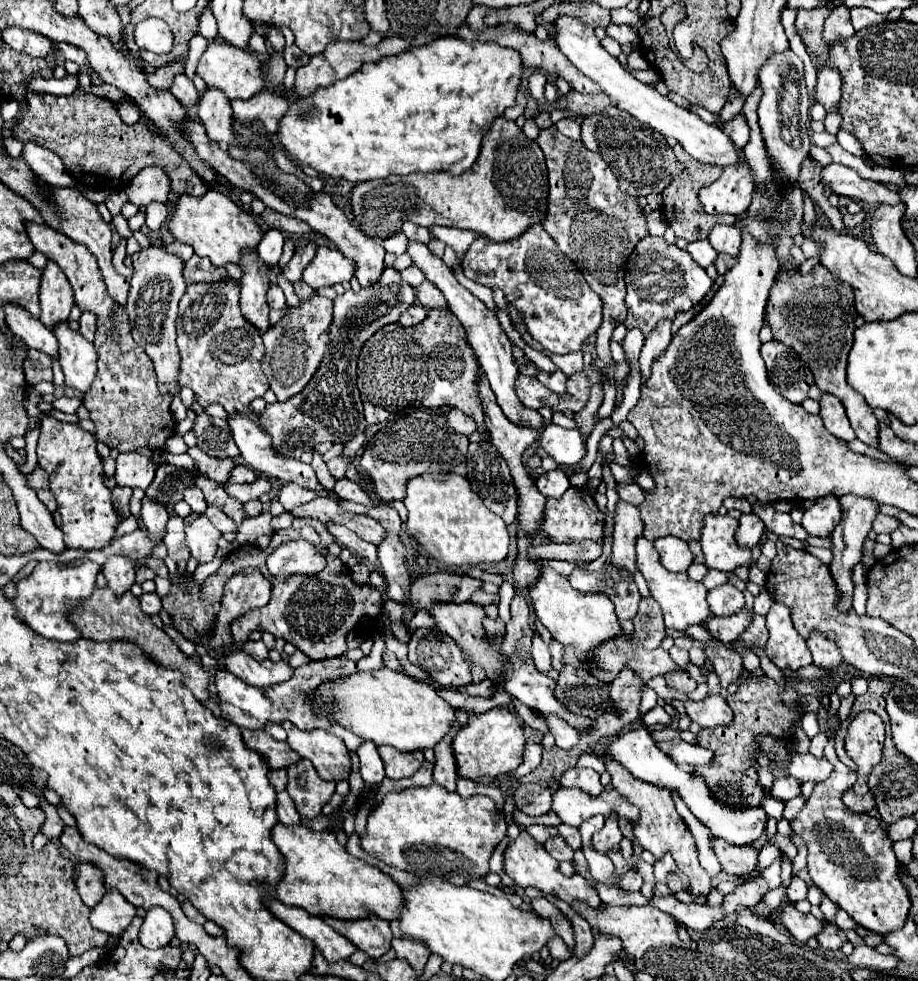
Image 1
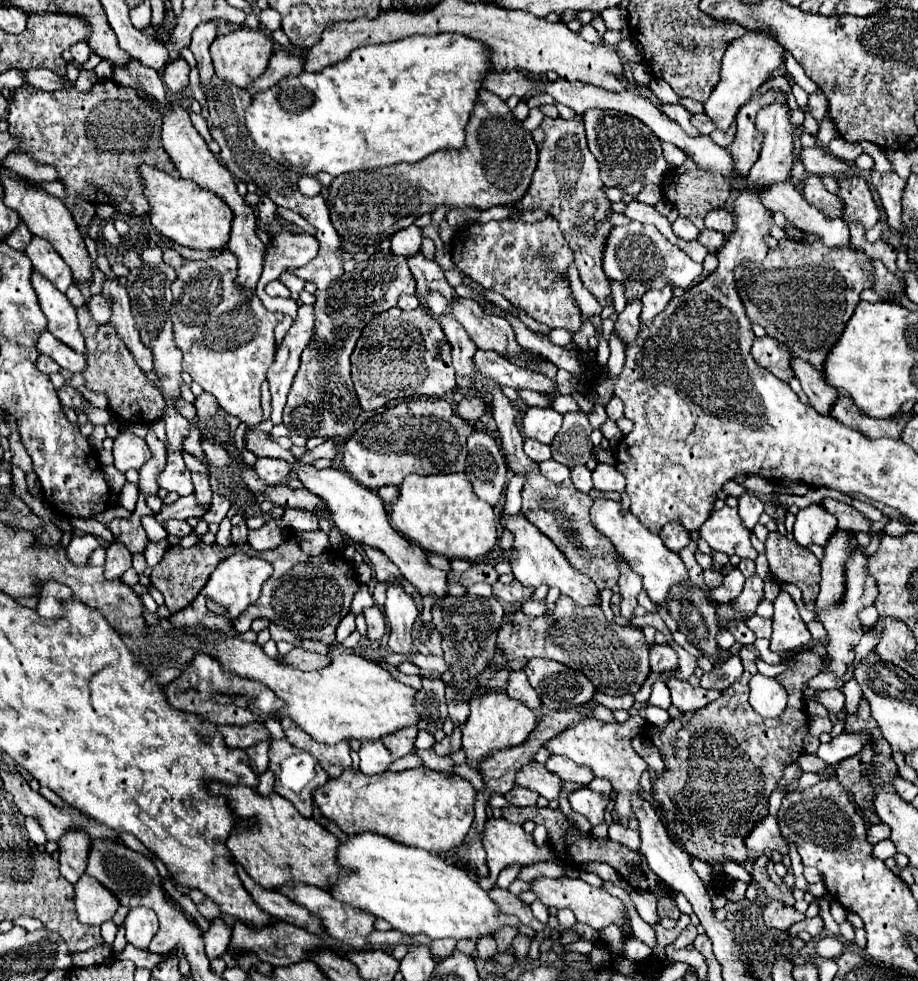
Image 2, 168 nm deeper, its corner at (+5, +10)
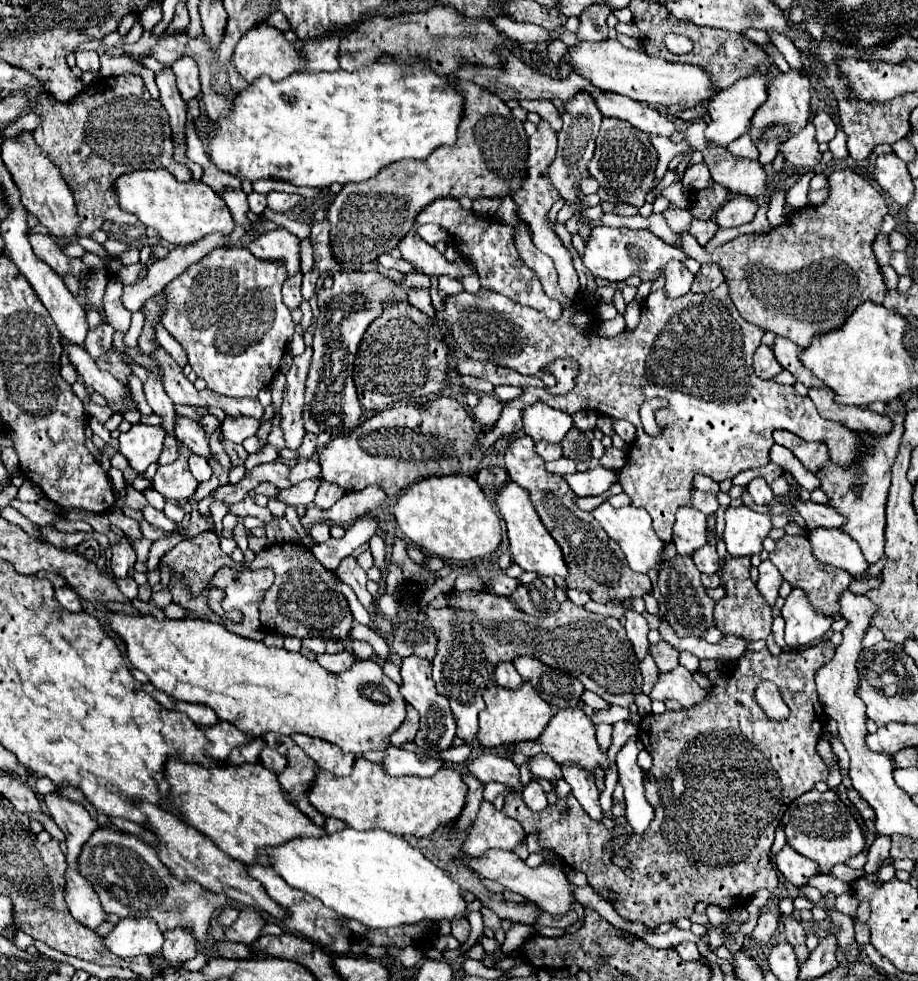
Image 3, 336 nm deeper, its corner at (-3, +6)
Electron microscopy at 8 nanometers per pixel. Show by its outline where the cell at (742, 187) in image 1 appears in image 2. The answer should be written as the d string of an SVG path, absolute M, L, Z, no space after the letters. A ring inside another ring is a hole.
M768 90L766 94L752 98L748 104L744 104L744 108L740 108L740 112L736 116L738 132L736 132L734 142L728 146L728 152L732 152L736 156L736 170L740 172L740 176L746 176L748 170L752 168L752 164L760 156L764 132L760 132L756 128L756 114L758 114L758 110L770 106L772 102L786 104L788 102L786 92L784 90Z

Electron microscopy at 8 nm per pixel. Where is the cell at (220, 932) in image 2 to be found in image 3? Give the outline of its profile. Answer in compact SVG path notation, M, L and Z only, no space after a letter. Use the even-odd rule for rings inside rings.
M242 910L238 920L230 928L226 928L224 940L252 944L260 936L260 930L262 930L264 924L266 922L254 910Z

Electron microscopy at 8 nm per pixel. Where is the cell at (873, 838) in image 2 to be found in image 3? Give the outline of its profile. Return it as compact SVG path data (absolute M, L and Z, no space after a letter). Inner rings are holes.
M876 836L876 840L870 846L870 852L868 852L868 862L864 866L864 872L874 874L880 868L880 862L884 858L888 858L888 854L890 854L890 838L888 836Z

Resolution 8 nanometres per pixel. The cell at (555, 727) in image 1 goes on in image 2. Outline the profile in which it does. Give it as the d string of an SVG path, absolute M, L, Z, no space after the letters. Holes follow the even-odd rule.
M510 670L510 678L508 678L508 682L506 682L504 692L506 692L508 696L516 698L516 700L524 700L524 704L528 704L528 708L532 708L532 710L542 708L540 698L536 696L534 688L530 688L528 678L524 676L522 670L516 670L516 672Z

